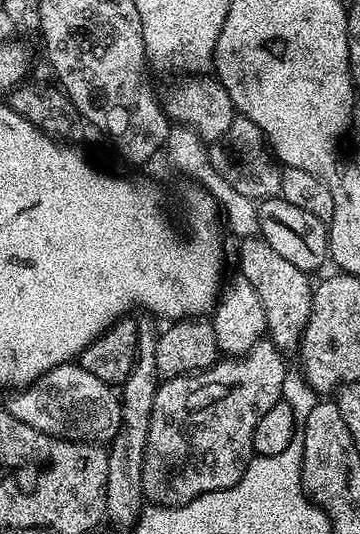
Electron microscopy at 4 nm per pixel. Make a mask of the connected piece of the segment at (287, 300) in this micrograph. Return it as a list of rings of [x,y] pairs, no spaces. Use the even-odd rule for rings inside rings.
[[[261,236],[244,237],[239,245],[238,272],[261,295],[261,307],[265,307],[266,336],[281,351],[298,350],[299,340],[303,338],[305,323],[309,323],[311,310],[311,295],[313,281],[308,274],[303,273],[293,263],[288,263],[278,251],[273,251],[269,243]]]

